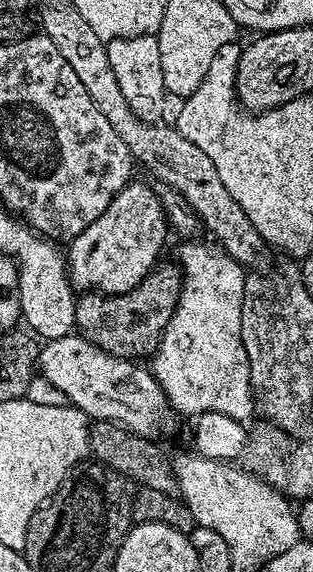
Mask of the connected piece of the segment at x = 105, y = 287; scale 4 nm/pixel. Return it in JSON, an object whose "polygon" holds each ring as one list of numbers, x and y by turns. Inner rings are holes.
{"polygon":[[138,181,128,183,109,201,109,209,89,229,70,240,65,262,72,288,79,293,104,295,120,295,133,289,160,262,167,231,167,212,163,210,160,192]]}

